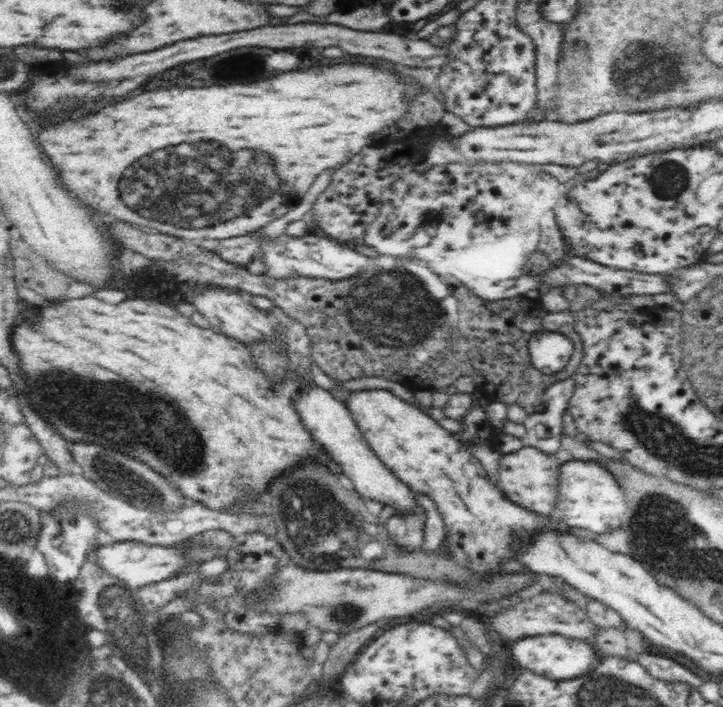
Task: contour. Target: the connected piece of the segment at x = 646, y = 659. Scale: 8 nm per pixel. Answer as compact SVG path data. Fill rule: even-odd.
M642 654L640 664L656 678L656 680L666 680L666 682L684 682L694 688L702 686L704 680L696 674L692 674L688 668L680 666L678 662L662 656L652 656L652 654Z

